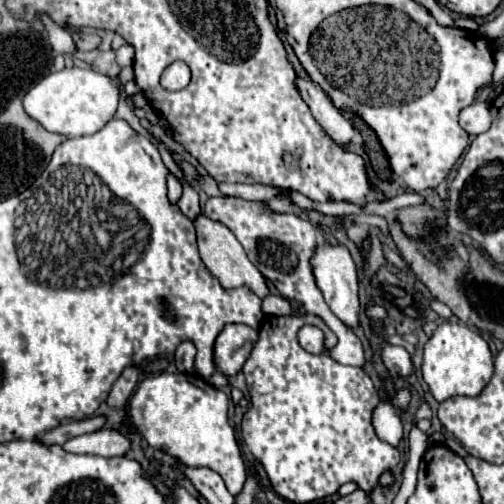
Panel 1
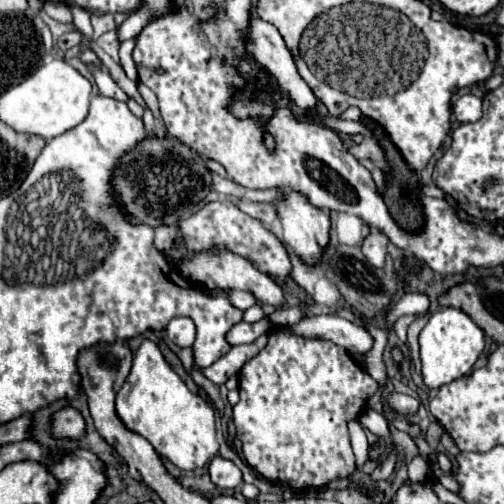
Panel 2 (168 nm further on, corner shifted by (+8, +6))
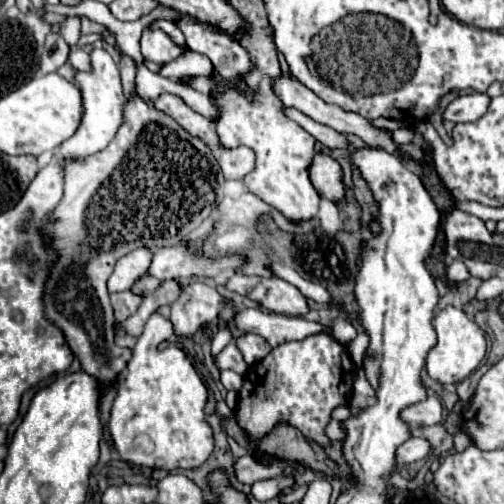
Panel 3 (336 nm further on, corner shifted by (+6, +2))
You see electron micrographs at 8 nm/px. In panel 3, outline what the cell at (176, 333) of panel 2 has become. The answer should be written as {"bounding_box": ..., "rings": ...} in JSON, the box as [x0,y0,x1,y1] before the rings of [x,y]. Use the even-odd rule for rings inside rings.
{"bounding_box":[170,280,228,340],"rings":[[[200,280],[184,286],[170,310],[174,334],[188,340],[194,338],[198,328],[208,320],[216,320],[224,306],[228,306],[228,300],[214,286]]]}

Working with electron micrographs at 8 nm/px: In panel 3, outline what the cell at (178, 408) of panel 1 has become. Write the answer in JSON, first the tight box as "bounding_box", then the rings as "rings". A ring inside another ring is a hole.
{"bounding_box":[108,312,214,470],"rings":[[[154,312],[148,318],[144,332],[134,346],[124,382],[112,406],[108,430],[112,434],[116,452],[130,464],[162,470],[198,468],[210,458],[214,450],[214,432],[204,414],[204,404],[208,398],[206,384],[202,382],[182,348],[158,348],[158,344],[168,340],[172,334],[174,330],[170,320],[166,320],[160,312]],[[138,434],[150,436],[150,440],[154,442],[152,452],[138,452],[134,448],[134,440]]]}

